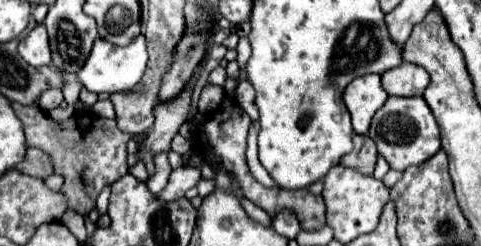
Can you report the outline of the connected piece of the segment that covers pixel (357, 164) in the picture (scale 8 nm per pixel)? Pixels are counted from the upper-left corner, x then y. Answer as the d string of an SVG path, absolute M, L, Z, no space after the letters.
M354 134L354 150L350 154L346 154L340 164L348 166L364 176L372 176L374 172L374 164L376 164L378 152L376 152L376 144L368 138L368 136L358 136Z

